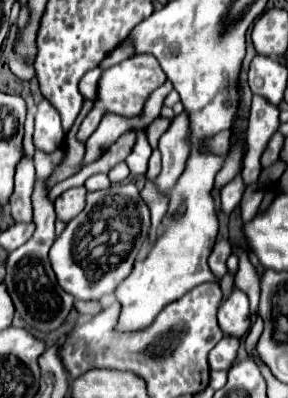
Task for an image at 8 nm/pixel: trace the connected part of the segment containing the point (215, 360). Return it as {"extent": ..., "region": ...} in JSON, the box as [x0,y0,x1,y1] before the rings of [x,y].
{"extent":[209,336,239,370],"region":[[[225,336],[211,352],[209,352],[209,366],[211,370],[229,370],[237,358],[239,338]]]}

